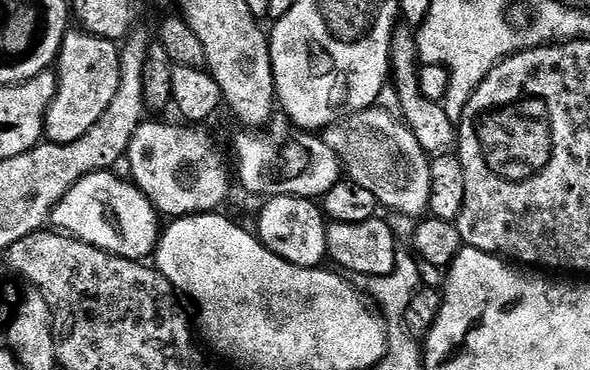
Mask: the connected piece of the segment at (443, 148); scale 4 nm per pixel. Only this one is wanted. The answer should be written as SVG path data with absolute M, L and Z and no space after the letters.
M401 26L393 34L393 51L391 53L391 80L398 94L399 115L405 125L419 138L419 146L430 154L449 154L454 151L453 143L457 140L458 125L447 118L444 107L423 96L419 84L420 67L417 54L417 38L414 29Z

